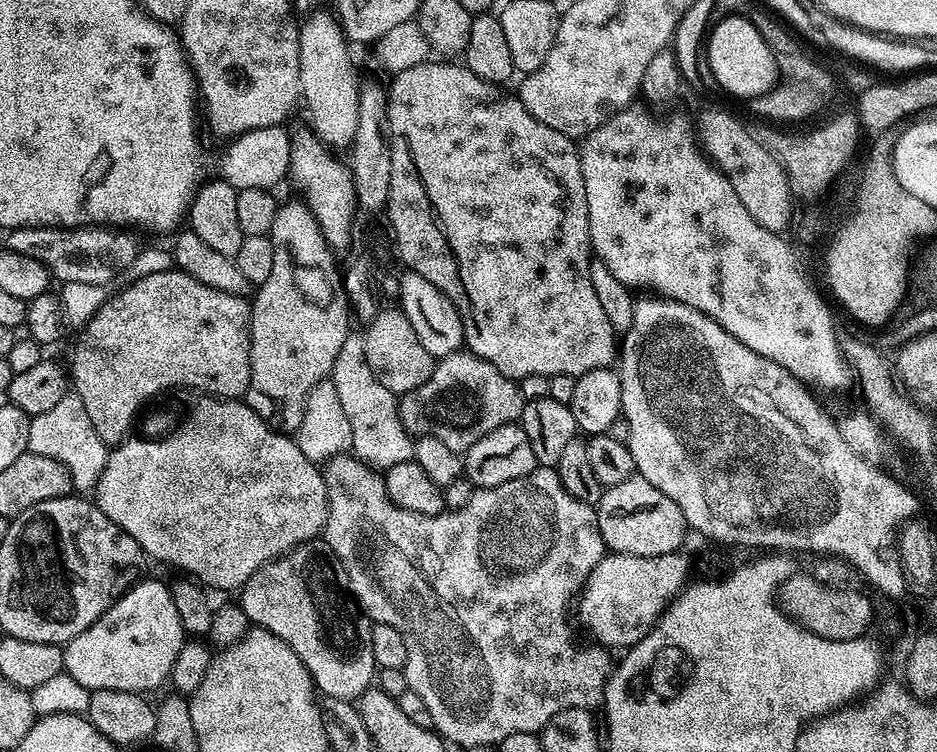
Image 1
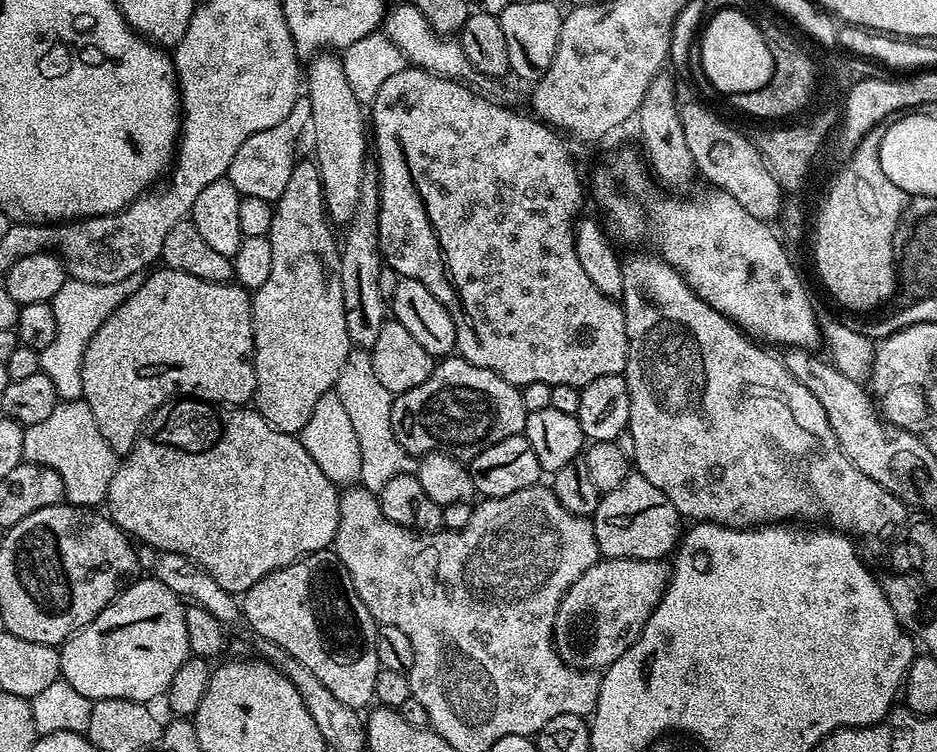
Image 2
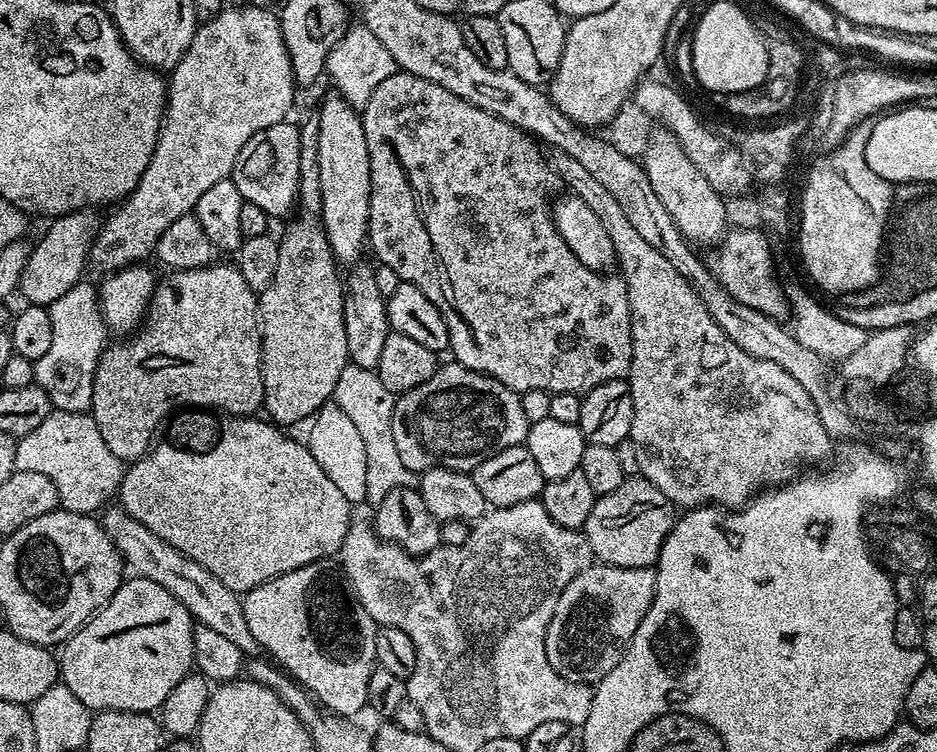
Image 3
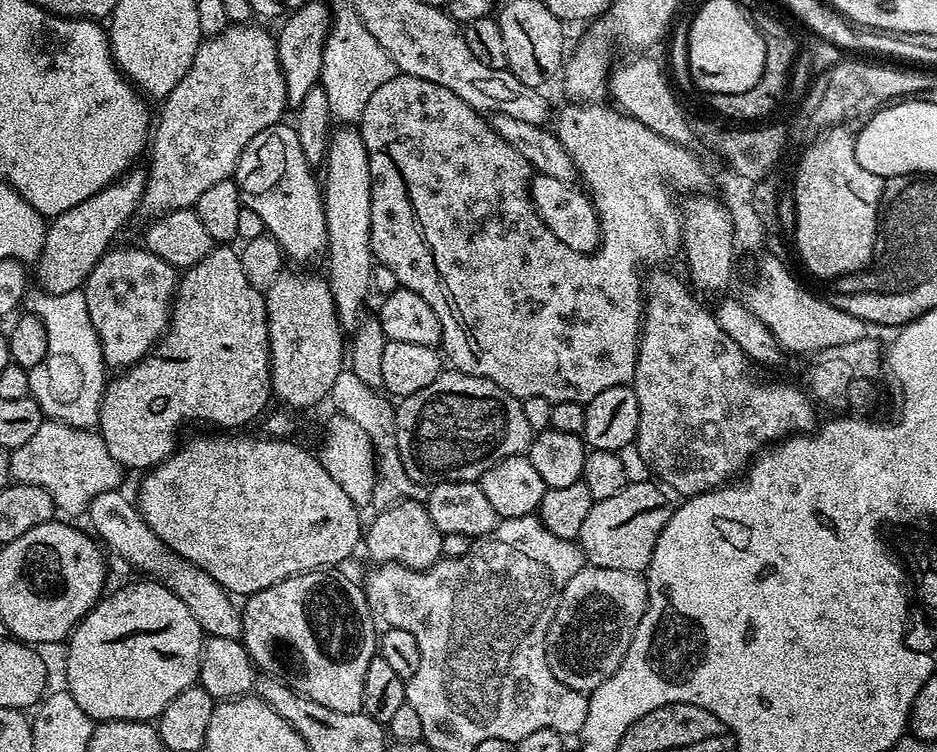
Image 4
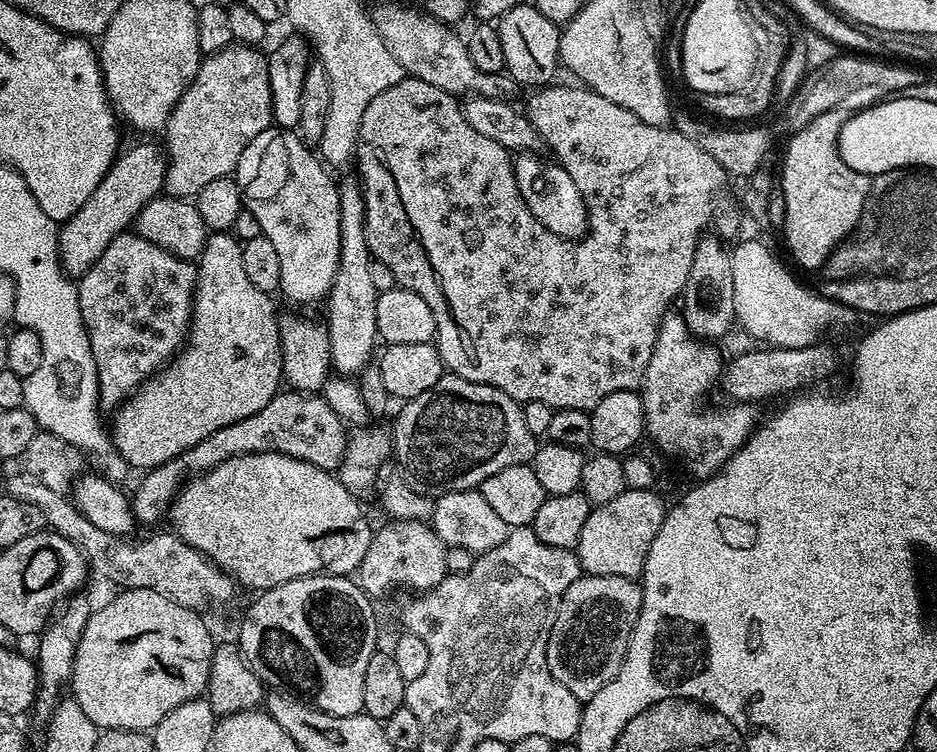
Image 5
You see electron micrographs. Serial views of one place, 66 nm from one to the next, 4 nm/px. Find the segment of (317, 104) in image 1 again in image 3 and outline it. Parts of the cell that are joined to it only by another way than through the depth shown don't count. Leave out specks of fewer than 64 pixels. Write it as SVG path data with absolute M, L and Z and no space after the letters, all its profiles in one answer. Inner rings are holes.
M331 94L320 104L320 109L315 113L318 118L318 182L322 190L322 210L318 213L320 222L324 226L324 233L330 242L330 250L334 254L337 265L351 266L361 259L360 251L365 251L368 238L368 211L370 210L370 154L366 150L366 125L361 113L343 100L338 94Z

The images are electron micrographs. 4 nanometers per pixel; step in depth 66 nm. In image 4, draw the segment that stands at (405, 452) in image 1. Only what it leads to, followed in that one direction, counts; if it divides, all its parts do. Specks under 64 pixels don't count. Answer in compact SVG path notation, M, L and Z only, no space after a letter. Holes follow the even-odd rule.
M345 368L338 374L329 401L334 404L334 410L337 413L354 420L358 426L361 426L373 445L376 480L372 492L371 507L375 511L380 511L388 509L402 500L417 500L420 503L425 503L428 499L429 487L414 482L406 474L401 455L398 454L395 407L391 401L377 389L368 387L364 382L359 381L349 368Z

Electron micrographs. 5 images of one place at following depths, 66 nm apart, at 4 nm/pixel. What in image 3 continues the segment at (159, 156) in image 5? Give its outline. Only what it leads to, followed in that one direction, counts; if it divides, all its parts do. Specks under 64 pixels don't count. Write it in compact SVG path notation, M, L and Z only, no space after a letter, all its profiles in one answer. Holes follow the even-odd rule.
M81 210L78 212L67 212L62 218L56 218L51 221L48 233L41 238L37 244L31 245L28 253L28 259L24 261L24 269L20 271L18 277L18 292L25 296L28 304L39 304L41 306L51 306L57 303L62 297L69 295L72 288L80 280L80 275L90 264L90 253L92 250L92 239L100 231L102 223L101 217L96 217L97 213L92 210Z

